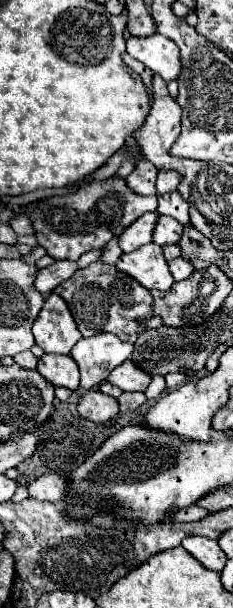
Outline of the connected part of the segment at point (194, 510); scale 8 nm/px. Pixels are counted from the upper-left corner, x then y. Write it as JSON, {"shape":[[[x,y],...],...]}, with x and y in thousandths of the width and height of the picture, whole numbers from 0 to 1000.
{"shape":[[[820,831],[811,837],[760,837],[760,844],[734,850],[742,857],[845,857],[845,854],[871,854],[880,847],[897,847],[897,840],[871,840],[837,831]]]}

